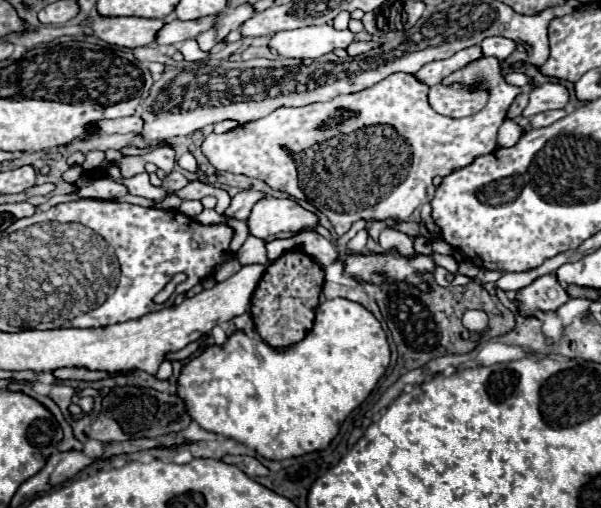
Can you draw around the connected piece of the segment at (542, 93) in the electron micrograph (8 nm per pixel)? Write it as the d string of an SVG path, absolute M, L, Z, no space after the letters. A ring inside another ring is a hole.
M543 83L529 93L529 103L523 109L523 117L533 117L537 113L549 109L563 109L567 107L569 91L561 83Z

